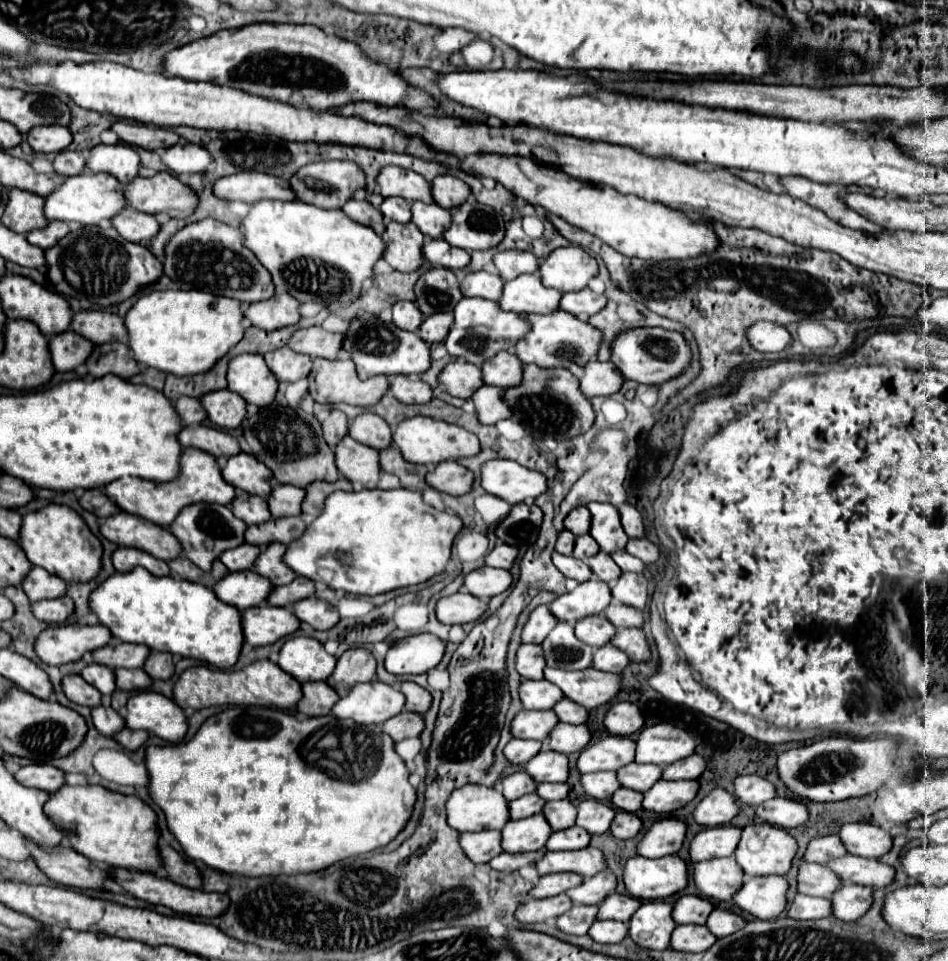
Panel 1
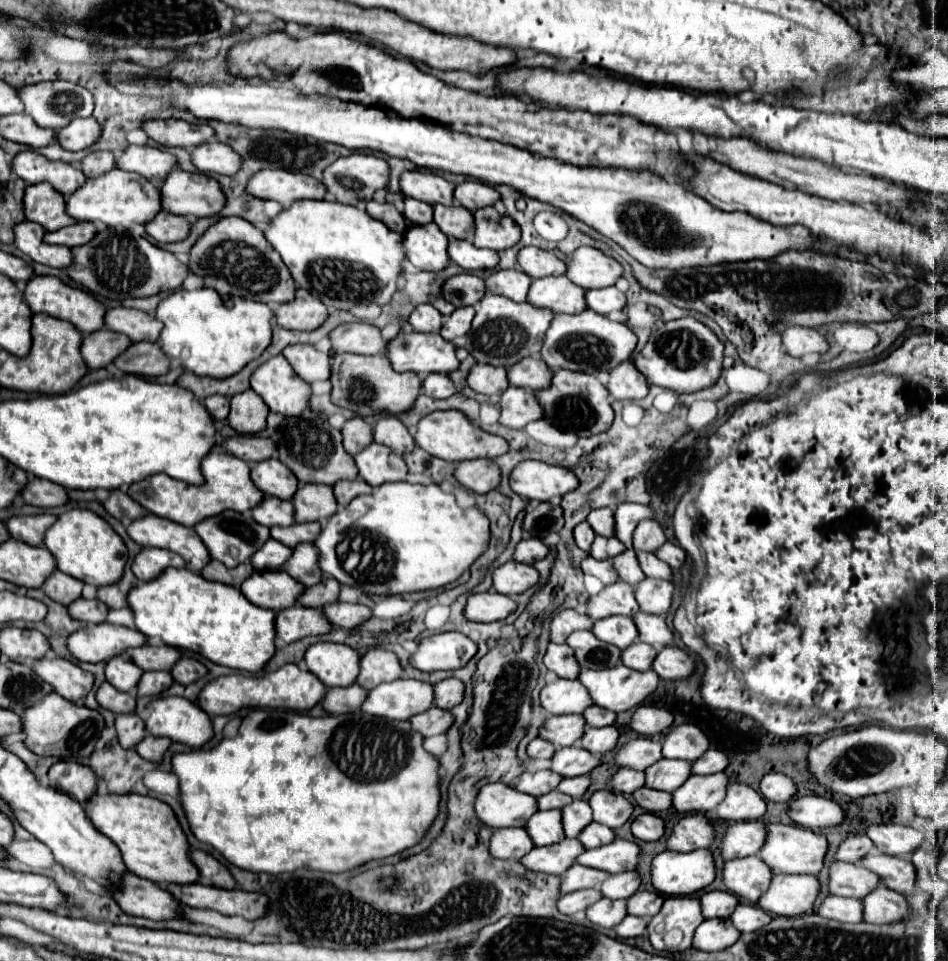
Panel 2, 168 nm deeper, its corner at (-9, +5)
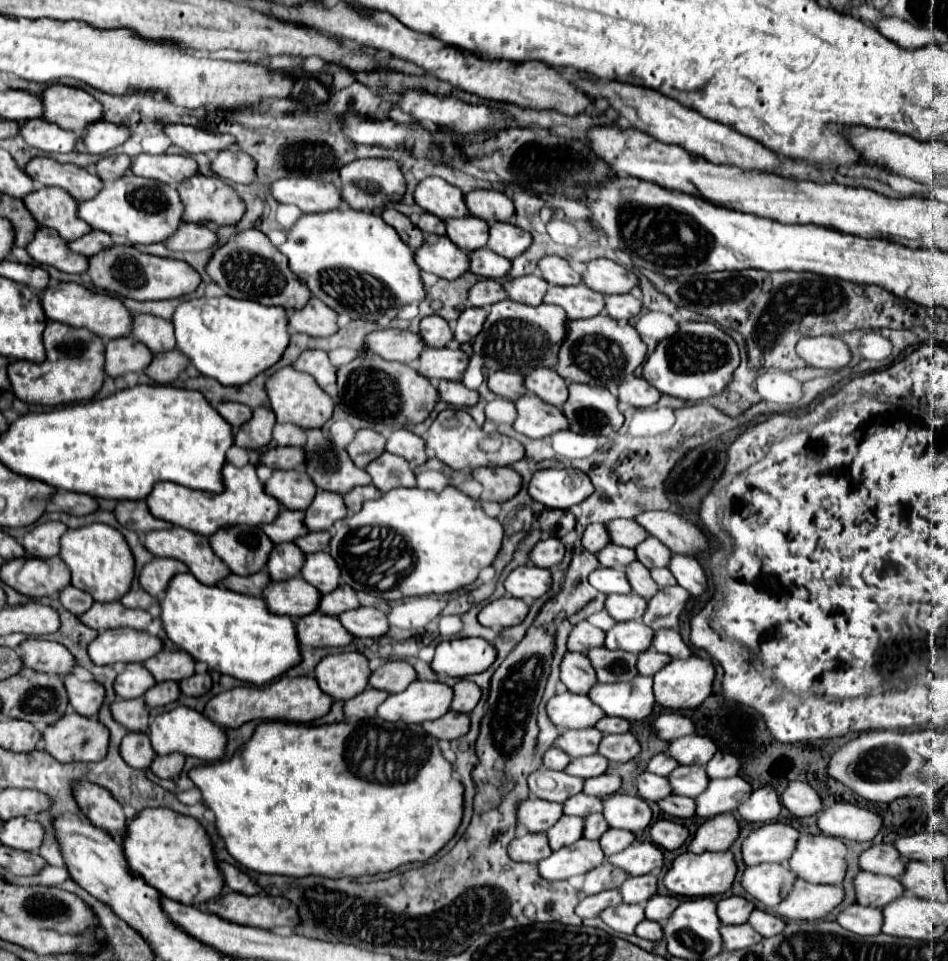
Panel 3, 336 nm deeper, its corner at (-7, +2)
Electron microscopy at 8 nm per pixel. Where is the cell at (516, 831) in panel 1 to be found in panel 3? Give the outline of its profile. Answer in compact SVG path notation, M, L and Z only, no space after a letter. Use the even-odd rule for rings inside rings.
M564 815L562 821L558 821L558 825L554 825L550 831L546 831L550 847L556 851L556 849L562 849L566 845L576 843L578 839L582 839L582 829L584 829L582 817Z

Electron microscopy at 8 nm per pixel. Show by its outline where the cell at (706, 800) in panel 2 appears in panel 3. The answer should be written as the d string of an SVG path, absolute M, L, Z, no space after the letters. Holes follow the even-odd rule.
M744 777L730 779L712 779L706 793L696 797L696 815L698 817L714 817L720 813L730 813L738 809L752 793L752 785Z

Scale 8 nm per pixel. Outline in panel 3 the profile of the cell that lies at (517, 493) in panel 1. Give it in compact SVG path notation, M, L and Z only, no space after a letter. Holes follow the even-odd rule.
M542 469L534 473L528 493L550 509L570 509L588 499L594 493L594 485L578 469Z

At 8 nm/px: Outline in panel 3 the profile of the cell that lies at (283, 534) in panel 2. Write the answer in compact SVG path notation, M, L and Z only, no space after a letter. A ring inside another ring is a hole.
M318 531L318 533L308 533L300 539L296 539L294 543L304 551L304 553L314 553L314 551L328 551L328 543L330 543L332 535L328 531Z

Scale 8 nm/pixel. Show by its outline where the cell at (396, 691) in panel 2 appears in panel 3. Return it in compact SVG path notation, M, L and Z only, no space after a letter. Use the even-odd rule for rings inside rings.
M414 681L402 693L390 695L380 707L378 715L386 721L422 723L438 719L450 711L454 691L438 681Z

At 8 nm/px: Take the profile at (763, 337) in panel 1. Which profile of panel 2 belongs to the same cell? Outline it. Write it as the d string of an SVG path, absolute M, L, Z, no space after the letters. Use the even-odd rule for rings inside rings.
M788 326L780 336L782 336L782 346L786 354L796 358L802 358L804 354L810 354L810 352L824 354L828 350L828 342L814 328Z

